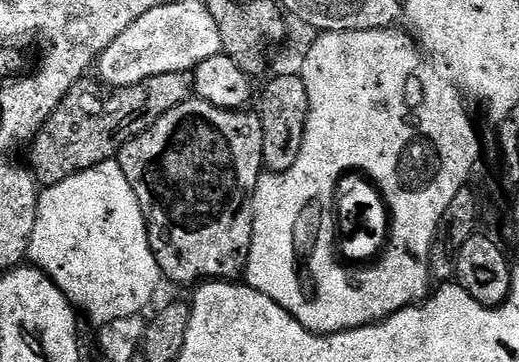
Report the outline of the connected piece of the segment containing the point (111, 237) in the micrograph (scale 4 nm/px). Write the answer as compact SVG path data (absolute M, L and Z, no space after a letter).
M108 159L99 165L95 165L86 171L77 171L71 177L67 177L62 183L56 183L44 188L37 196L37 216L35 217L35 229L31 233L29 242L28 262L38 269L69 298L70 303L82 316L85 315L94 325L100 325L107 321L115 321L119 317L131 317L142 314L148 305L149 299L145 296L145 259L147 263L147 236L145 234L145 214L139 205L139 197L135 197L135 189L131 189L131 181L123 173L120 162L117 159Z

